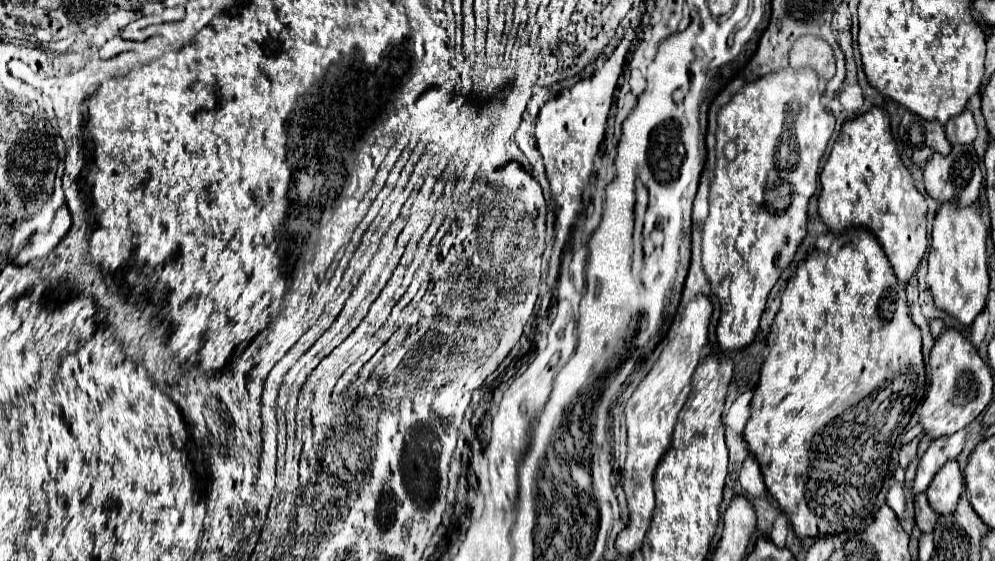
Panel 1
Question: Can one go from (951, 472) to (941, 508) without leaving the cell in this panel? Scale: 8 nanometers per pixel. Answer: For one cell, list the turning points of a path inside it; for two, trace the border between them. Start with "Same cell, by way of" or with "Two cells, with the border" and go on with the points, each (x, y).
Same cell, by way of (949, 495)

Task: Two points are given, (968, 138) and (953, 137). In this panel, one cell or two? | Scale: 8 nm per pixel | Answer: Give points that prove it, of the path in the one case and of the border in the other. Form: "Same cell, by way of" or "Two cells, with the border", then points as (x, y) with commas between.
Same cell, by way of (960, 138)

